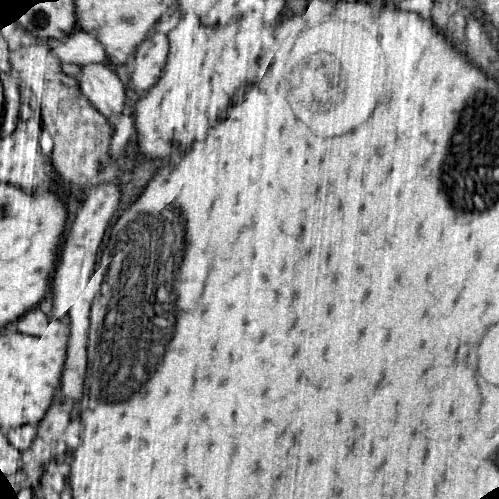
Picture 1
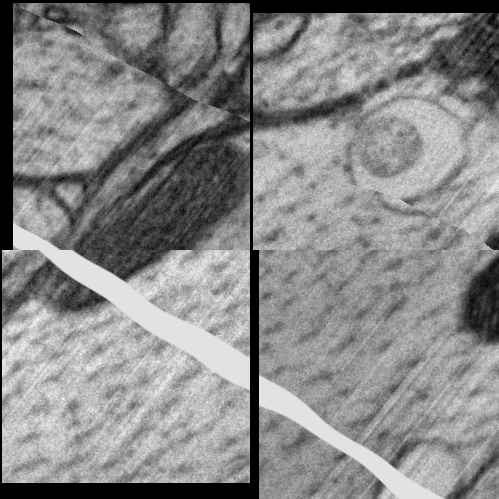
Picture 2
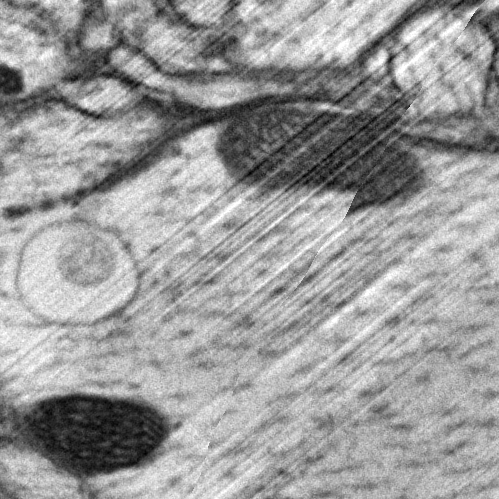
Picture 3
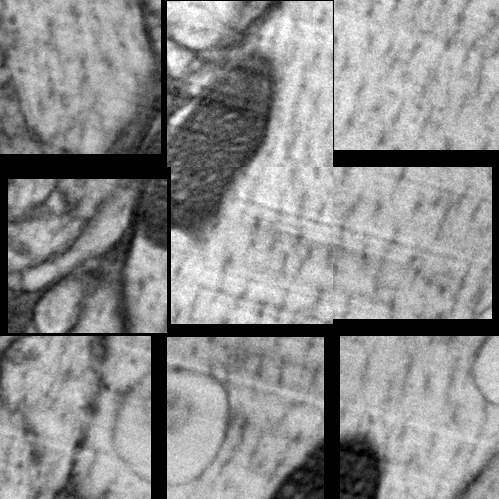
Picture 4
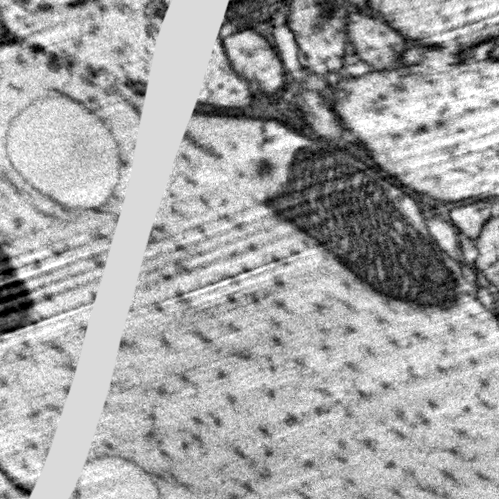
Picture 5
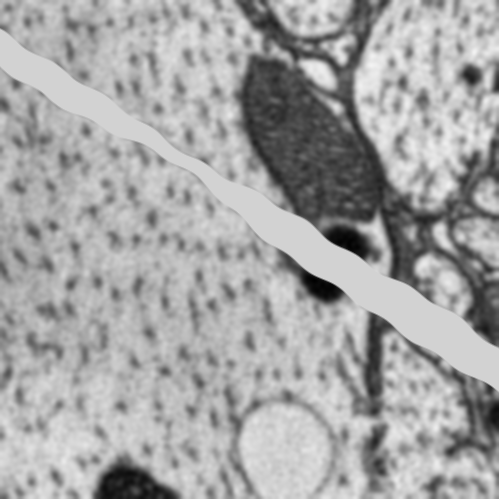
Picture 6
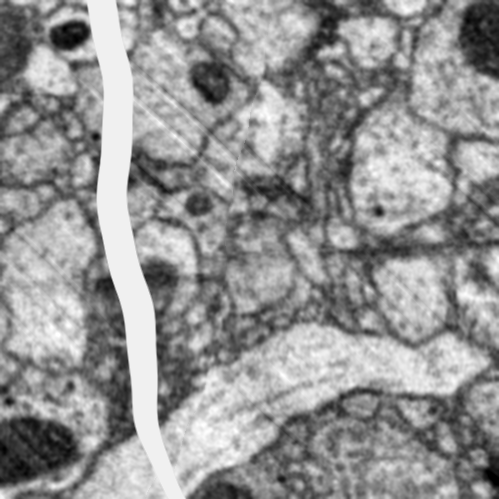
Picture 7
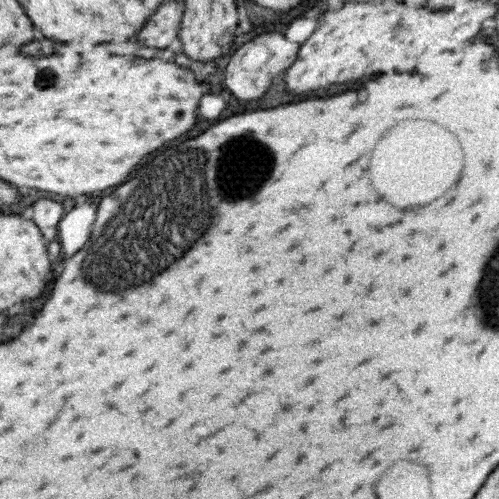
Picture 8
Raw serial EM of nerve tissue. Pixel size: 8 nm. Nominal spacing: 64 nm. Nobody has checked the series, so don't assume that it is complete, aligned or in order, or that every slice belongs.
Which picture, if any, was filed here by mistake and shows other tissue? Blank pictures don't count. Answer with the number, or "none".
7

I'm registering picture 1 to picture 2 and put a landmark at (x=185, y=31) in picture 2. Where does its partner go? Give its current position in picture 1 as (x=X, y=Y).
(x=69, y=126)

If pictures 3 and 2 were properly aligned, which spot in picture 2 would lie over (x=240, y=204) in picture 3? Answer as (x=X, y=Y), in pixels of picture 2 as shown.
(x=260, y=221)

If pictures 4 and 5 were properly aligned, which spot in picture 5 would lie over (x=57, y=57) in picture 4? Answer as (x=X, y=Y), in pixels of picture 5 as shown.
(x=485, y=106)

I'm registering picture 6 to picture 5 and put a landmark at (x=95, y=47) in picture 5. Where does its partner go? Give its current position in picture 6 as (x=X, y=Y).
(x=401, y=425)

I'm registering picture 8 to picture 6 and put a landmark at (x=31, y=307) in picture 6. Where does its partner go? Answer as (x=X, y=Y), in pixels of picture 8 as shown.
(x=338, y=444)

